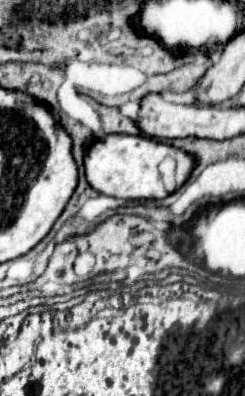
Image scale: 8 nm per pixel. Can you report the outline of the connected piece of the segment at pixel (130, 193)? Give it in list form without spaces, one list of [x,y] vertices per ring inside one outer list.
[[[107,135],[105,139],[95,139],[91,145],[87,145],[87,153],[85,153],[85,175],[87,175],[87,181],[93,189],[97,189],[99,193],[103,195],[109,195],[109,197],[119,197],[119,199],[133,199],[133,201],[157,201],[157,199],[163,199],[167,197],[167,189],[163,185],[163,179],[159,175],[159,163],[167,157],[175,157],[177,159],[177,187],[181,187],[189,177],[191,177],[191,171],[195,169],[197,165],[197,159],[191,155],[191,153],[185,153],[183,149],[177,149],[177,147],[171,147],[171,145],[165,145],[161,141],[155,141],[151,137],[143,137],[143,135]]]

